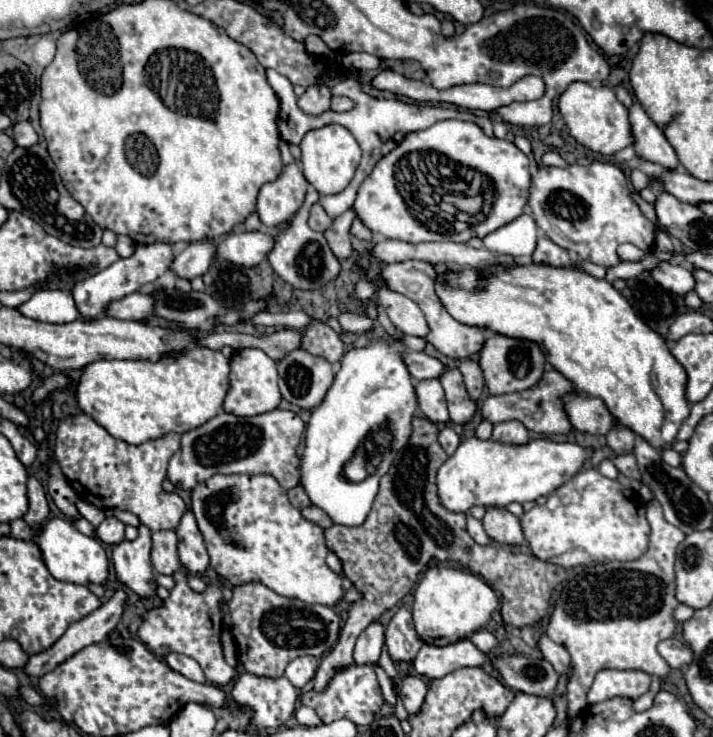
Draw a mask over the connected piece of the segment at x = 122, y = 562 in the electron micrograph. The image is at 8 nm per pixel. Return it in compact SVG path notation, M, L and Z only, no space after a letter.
M139 526L139 536L133 542L113 546L113 566L117 580L131 588L141 598L157 596L155 570L151 566L151 530Z

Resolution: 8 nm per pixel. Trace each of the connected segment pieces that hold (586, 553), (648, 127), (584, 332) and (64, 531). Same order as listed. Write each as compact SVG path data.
M597 468L575 474L557 492L549 494L543 504L525 512L521 526L531 552L539 560L565 568L637 560L647 552L649 542L645 502L635 492L627 492L617 480L599 474Z
M633 102L633 106L629 108L629 122L633 134L633 148L637 156L653 164L661 164L669 170L675 170L679 164L675 150L667 142L663 130L647 116L639 102Z
M533 262L519 264L511 270L503 266L489 268L491 274L487 280L481 280L475 270L451 270L443 264L437 266L437 272L441 274L437 280L437 294L455 320L489 328L511 338L535 340L547 350L545 356L555 370L569 378L581 394L601 398L623 426L643 436L657 450L675 440L679 426L689 414L689 402L685 398L687 374L683 374L683 366L675 362L665 338L637 318L631 304L613 288L613 284L577 268L553 268Z
M53 518L45 524L43 532L39 536L33 536L31 528L25 526L23 520L11 522L11 536L23 538L23 540L35 540L43 552L43 560L51 572L51 576L59 582L73 582L73 584L105 584L109 576L109 558L105 548L89 536L83 536L75 526L65 518Z

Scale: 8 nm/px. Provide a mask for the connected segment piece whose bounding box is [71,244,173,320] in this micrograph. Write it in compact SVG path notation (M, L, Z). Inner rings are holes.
M139 244L135 252L129 258L119 258L105 270L99 270L91 278L85 278L83 282L75 282L71 294L75 298L75 308L79 310L79 316L83 320L95 320L107 312L107 306L111 300L125 298L133 292L137 292L141 286L155 282L155 278L163 276L173 260L171 244Z

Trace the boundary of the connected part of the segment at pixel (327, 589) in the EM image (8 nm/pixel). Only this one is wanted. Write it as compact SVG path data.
M215 474L191 492L191 512L203 534L211 568L231 586L261 582L285 598L335 606L345 590L341 576L325 564L327 544L323 528L305 520L291 506L287 490L273 476Z

